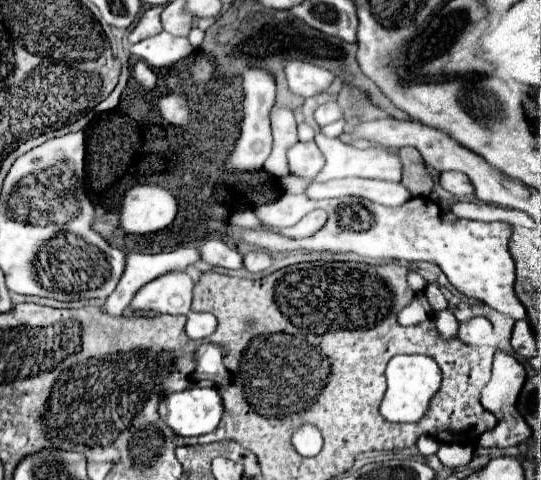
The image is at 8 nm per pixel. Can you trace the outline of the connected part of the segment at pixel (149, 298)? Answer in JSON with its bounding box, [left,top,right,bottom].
[130,270,192,314]

